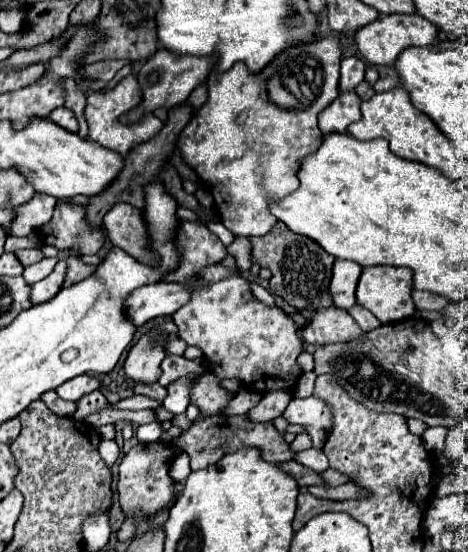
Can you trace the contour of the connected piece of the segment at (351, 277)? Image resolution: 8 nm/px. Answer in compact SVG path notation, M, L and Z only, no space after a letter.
M335 260L333 266L333 278L329 284L329 294L335 306L349 310L357 300L355 300L355 286L361 274L361 266L351 260Z

